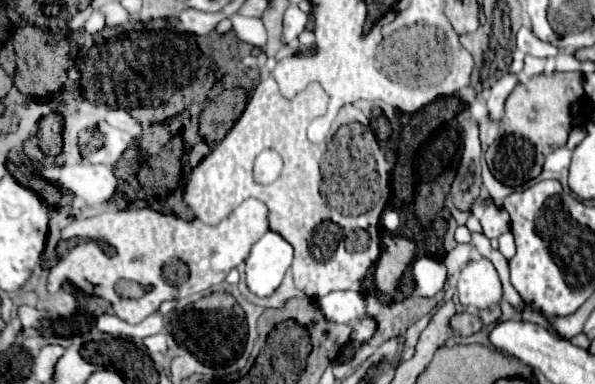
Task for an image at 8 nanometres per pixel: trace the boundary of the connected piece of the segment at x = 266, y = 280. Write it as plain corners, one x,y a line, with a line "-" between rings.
267,232
253,248
245,262
247,286
255,296
271,296
293,260
293,246
279,234

